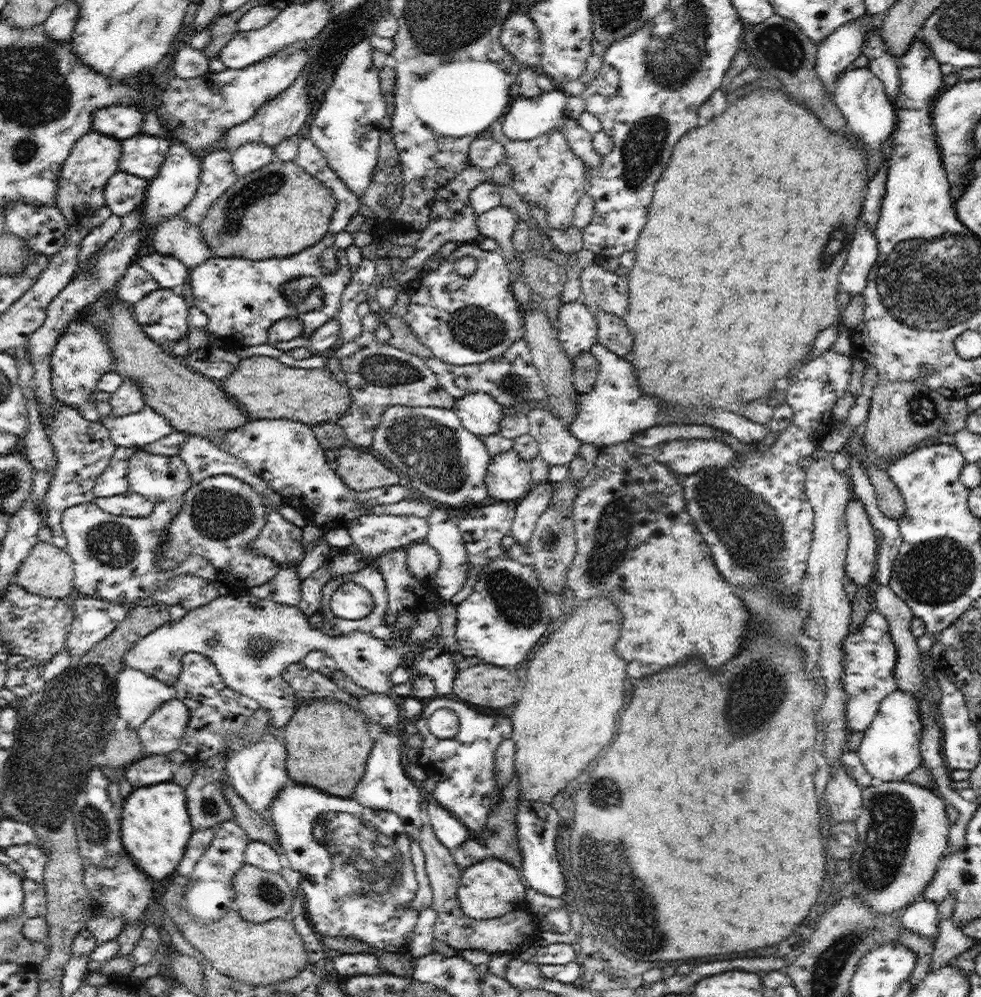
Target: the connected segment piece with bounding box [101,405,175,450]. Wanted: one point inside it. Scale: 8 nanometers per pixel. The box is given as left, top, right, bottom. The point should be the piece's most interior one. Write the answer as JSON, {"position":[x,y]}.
{"position":[137,430]}

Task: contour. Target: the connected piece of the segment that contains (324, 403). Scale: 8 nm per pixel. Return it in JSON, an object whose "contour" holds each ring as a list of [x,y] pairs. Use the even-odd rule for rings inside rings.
{"contour":[[[251,356],[250,358],[242,359],[236,368],[236,372],[232,372],[232,376],[226,378],[222,390],[226,390],[232,400],[240,404],[244,404],[250,414],[250,420],[256,418],[272,418],[272,416],[284,416],[288,420],[300,420],[304,424],[314,426],[318,423],[326,421],[336,421],[343,414],[349,411],[351,401],[351,392],[347,383],[341,383],[334,376],[332,372],[326,367],[322,368],[290,368],[284,366],[278,359],[271,358],[270,356]]]}

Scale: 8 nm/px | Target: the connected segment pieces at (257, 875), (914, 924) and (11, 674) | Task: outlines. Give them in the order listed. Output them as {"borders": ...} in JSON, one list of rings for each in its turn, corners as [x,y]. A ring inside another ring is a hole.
{"borders":[[[[242,864],[232,879],[236,891],[235,908],[241,918],[250,923],[266,923],[273,919],[288,917],[296,892],[279,872],[270,872],[256,868],[251,864]]],[[[924,899],[908,905],[900,917],[900,924],[908,931],[930,938],[932,944],[936,944],[939,935],[939,926],[936,924],[937,904]]],[[[11,654],[7,660],[8,676],[5,687],[13,692],[19,700],[34,693],[42,680],[42,667],[34,665],[26,670],[18,668],[18,664],[24,662],[25,658],[22,655]]]]}

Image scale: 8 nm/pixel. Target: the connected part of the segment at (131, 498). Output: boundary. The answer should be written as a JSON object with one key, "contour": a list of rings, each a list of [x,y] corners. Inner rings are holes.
{"contour":[[[133,491],[117,496],[98,497],[95,504],[104,512],[115,516],[146,517],[153,512],[153,505],[144,496]]]}

